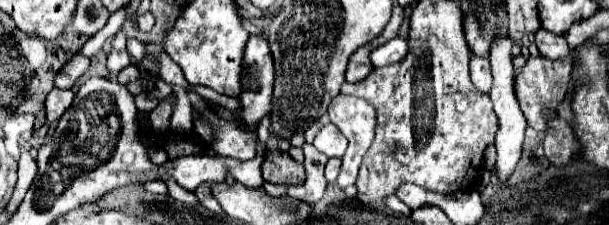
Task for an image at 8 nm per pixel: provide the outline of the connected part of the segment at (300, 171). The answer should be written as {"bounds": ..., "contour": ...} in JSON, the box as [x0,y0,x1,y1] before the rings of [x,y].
{"bounds":[263,147,305,185],"contour":[[[269,147],[263,161],[263,179],[281,185],[301,185],[305,181],[305,169],[301,163],[291,159],[289,153]]]}

